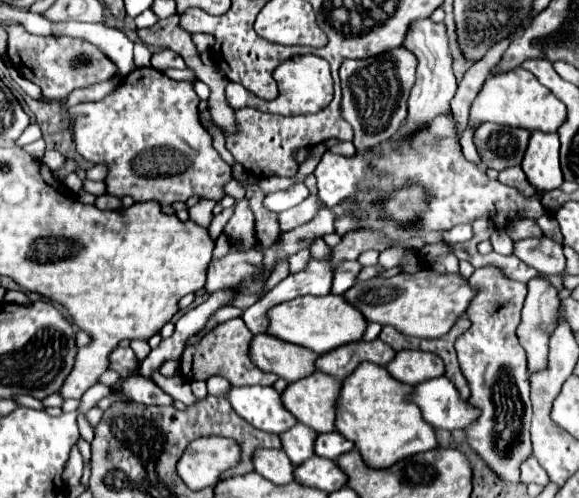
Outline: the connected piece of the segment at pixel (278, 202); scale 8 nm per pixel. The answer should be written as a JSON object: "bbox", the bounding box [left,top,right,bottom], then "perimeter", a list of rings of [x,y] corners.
{"bbox":[263,183,309,213],"perimeter":[[[301,183],[301,185],[295,185],[287,191],[275,191],[275,193],[267,193],[265,199],[263,199],[263,207],[273,211],[273,213],[281,213],[285,209],[291,209],[295,205],[299,205],[303,199],[309,197],[309,191],[307,187]]]}

